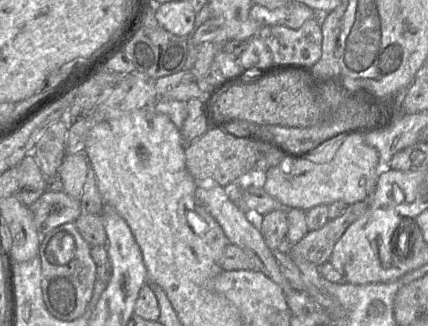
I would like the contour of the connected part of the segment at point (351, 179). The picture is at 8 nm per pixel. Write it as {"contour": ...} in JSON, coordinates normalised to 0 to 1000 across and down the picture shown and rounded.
{"contour":[[[846,399],[822,405],[750,463],[729,488],[673,491],[666,485],[650,509],[640,509],[621,525],[614,567],[617,586],[673,641],[696,638],[710,647],[750,626],[769,629],[783,617],[801,617],[811,629],[857,617],[874,592],[890,518],[886,472],[876,454],[850,433],[853,414]]]}

